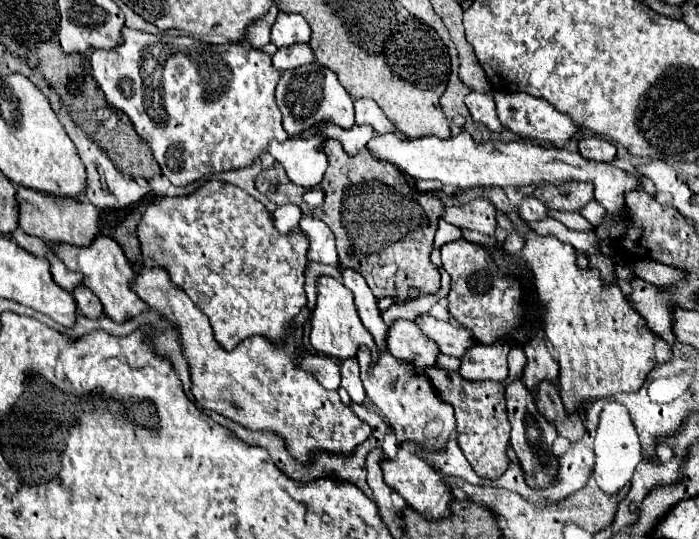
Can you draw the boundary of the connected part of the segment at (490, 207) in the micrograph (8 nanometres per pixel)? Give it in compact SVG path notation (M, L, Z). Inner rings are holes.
M476 198L464 206L450 206L444 212L444 220L458 226L492 236L496 230L496 206L486 198Z

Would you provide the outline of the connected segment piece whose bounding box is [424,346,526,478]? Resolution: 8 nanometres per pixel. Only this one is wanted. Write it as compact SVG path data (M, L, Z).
M514 346L508 354L509 374L501 382L465 380L458 373L442 368L426 368L424 374L432 380L441 397L452 404L456 422L458 422L458 444L470 462L472 470L482 478L498 478L506 472L510 458L508 458L508 446L510 446L510 422L508 422L508 410L504 392L506 386L518 378L522 378L522 372L526 368L526 354L520 346Z

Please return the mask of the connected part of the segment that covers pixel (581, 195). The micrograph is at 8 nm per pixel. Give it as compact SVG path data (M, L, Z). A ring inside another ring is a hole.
M542 184L534 190L534 196L554 210L572 210L578 212L592 200L592 184L564 184L564 188L548 188Z

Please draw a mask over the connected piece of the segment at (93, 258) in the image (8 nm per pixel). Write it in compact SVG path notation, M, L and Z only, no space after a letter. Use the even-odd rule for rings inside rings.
M100 236L100 240L96 240L96 244L90 244L88 248L72 248L70 244L50 244L50 248L52 252L56 252L56 256L60 256L60 260L66 262L66 268L80 270L84 274L84 284L100 298L106 316L110 316L114 322L124 322L148 310L148 304L144 304L132 290L134 272L116 240Z

